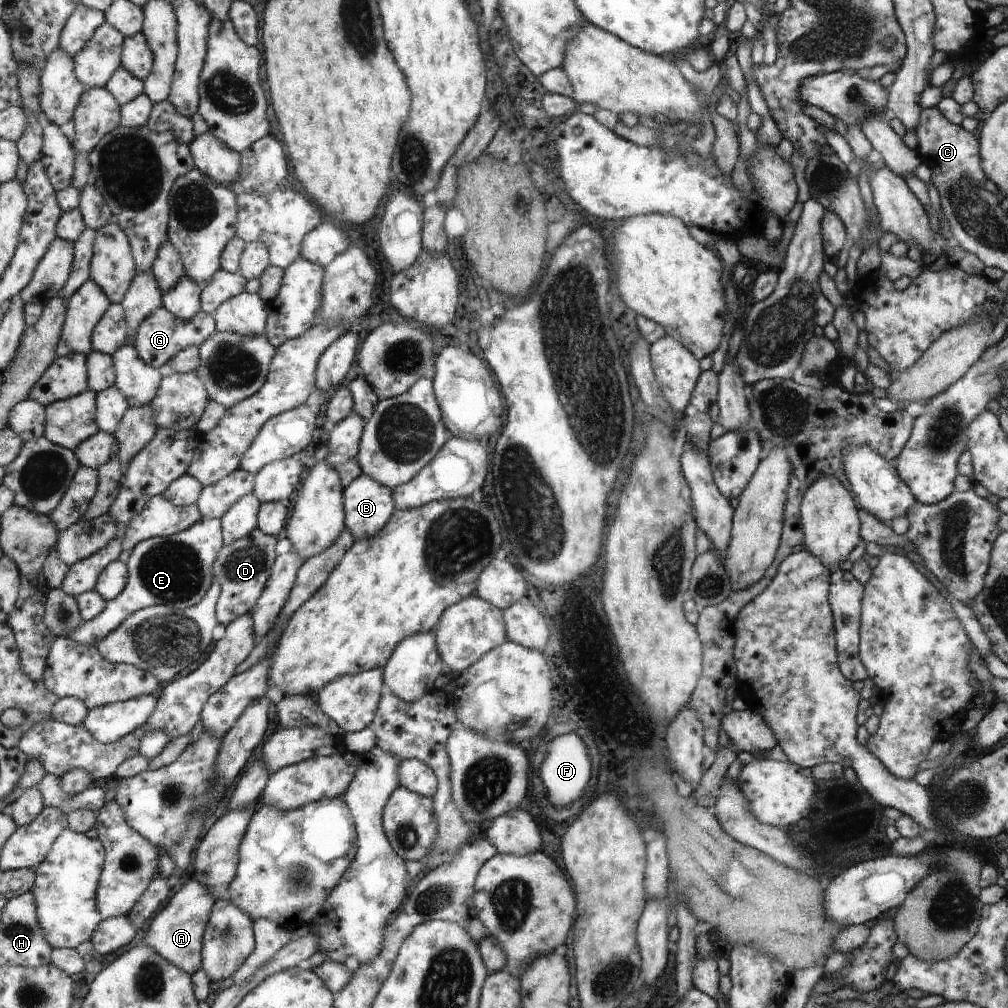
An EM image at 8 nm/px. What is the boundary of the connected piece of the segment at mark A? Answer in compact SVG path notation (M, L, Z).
M193 876L189 880L156 916L144 942L148 942L148 946L152 946L158 954L164 955L168 962L194 976L204 969L204 940L217 900L206 884L198 882Z

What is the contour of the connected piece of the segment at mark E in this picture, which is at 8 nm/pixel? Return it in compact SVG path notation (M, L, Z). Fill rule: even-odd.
M206 517L180 534L144 541L133 550L127 562L130 571L127 589L116 600L109 601L108 608L99 617L86 621L70 638L84 646L98 647L132 614L146 607L164 605L172 610L184 610L199 605L211 592L215 562L225 544L222 519Z

